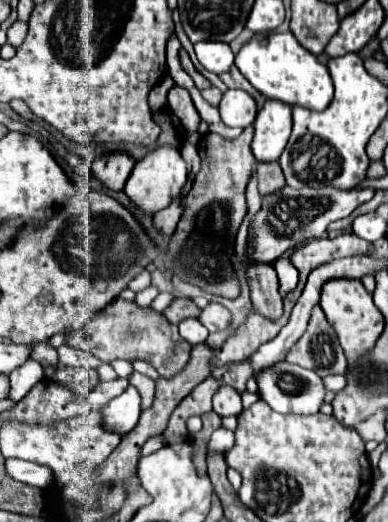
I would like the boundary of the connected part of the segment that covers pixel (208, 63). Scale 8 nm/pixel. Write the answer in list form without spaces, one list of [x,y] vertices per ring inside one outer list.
[[[200,41],[194,45],[198,61],[204,65],[204,69],[220,75],[226,73],[234,63],[234,53],[228,43],[212,43],[212,41]]]

